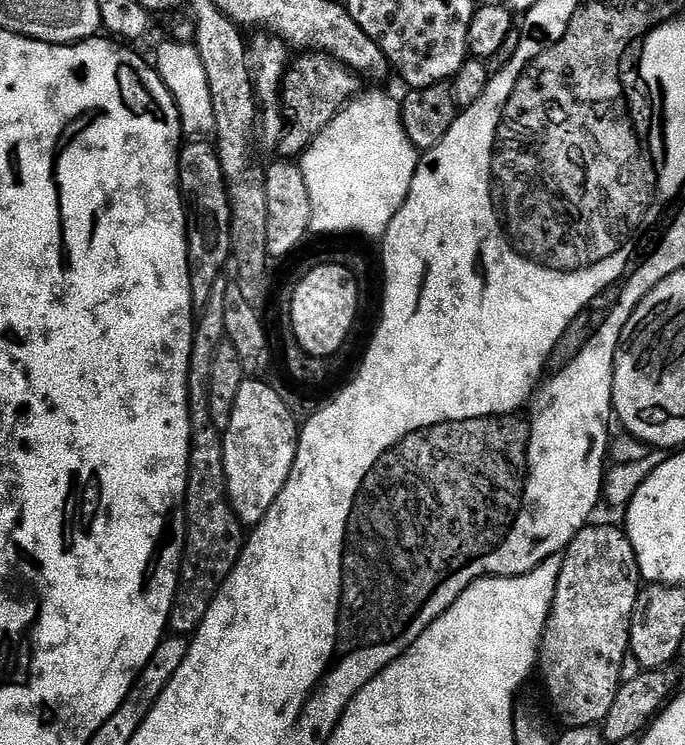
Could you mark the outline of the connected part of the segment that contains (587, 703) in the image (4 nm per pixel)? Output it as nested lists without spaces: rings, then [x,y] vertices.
[[[589,523],[568,543],[562,555],[564,561],[558,574],[558,586],[544,624],[544,635],[540,638],[538,653],[538,676],[544,679],[544,692],[560,715],[561,725],[569,728],[596,726],[610,714],[614,698],[622,683],[620,671],[624,659],[630,656],[628,639],[636,599],[640,597],[642,577],[627,531],[612,524]]]

